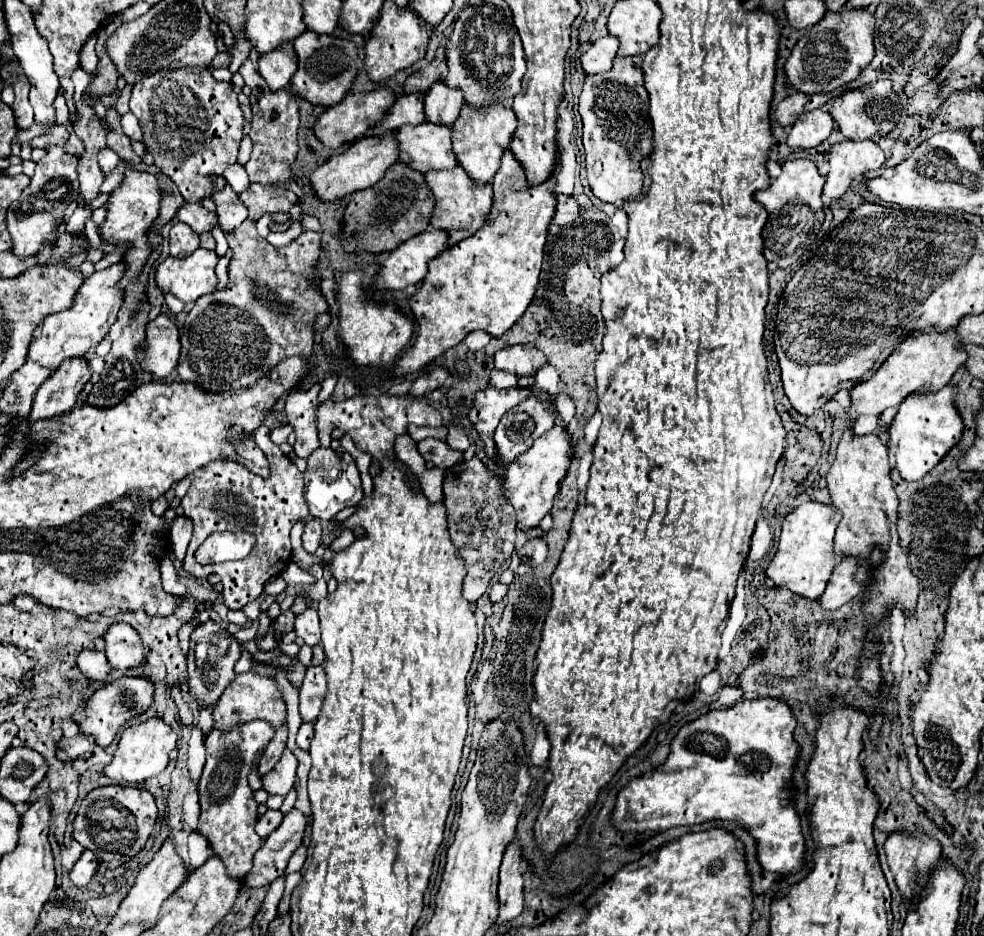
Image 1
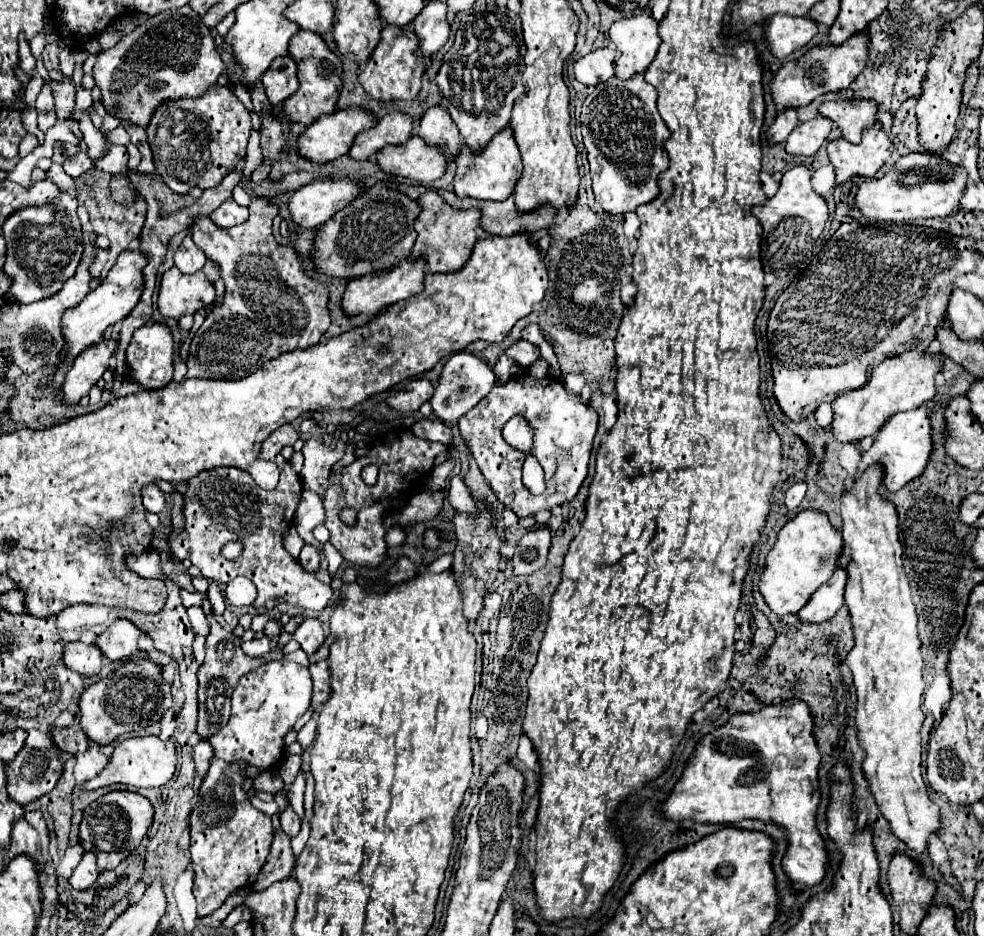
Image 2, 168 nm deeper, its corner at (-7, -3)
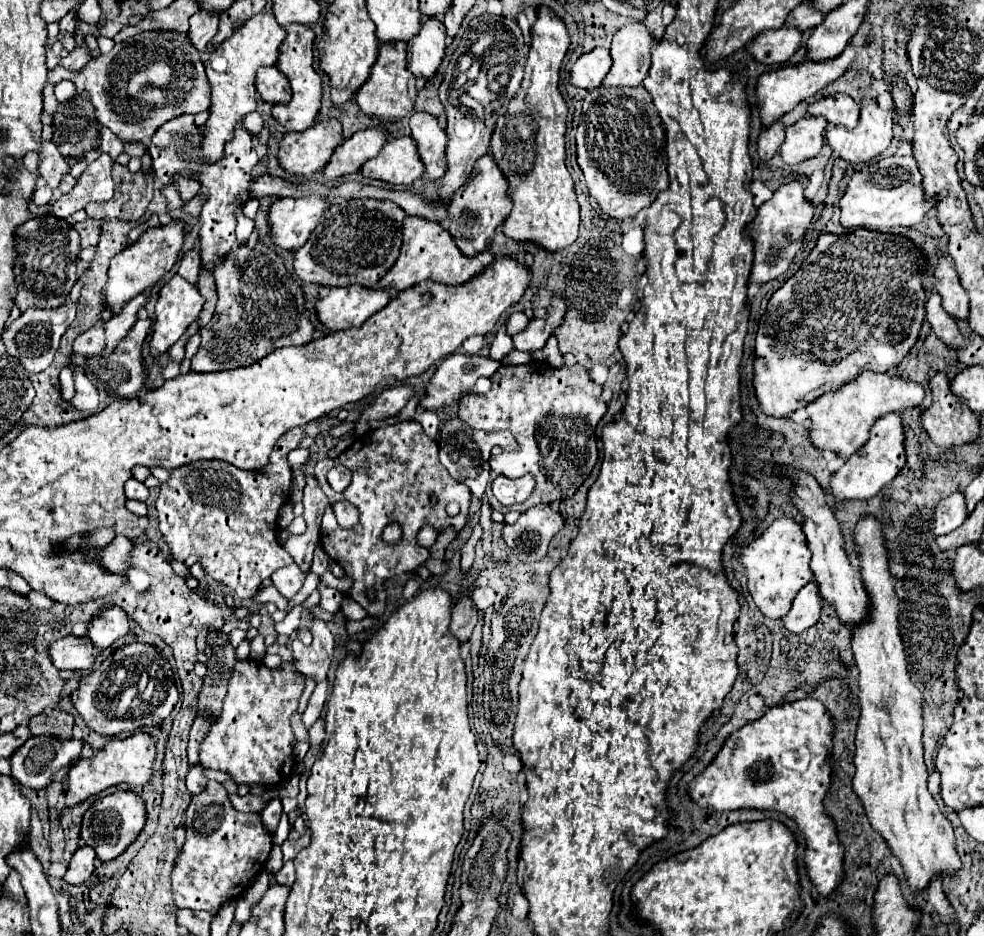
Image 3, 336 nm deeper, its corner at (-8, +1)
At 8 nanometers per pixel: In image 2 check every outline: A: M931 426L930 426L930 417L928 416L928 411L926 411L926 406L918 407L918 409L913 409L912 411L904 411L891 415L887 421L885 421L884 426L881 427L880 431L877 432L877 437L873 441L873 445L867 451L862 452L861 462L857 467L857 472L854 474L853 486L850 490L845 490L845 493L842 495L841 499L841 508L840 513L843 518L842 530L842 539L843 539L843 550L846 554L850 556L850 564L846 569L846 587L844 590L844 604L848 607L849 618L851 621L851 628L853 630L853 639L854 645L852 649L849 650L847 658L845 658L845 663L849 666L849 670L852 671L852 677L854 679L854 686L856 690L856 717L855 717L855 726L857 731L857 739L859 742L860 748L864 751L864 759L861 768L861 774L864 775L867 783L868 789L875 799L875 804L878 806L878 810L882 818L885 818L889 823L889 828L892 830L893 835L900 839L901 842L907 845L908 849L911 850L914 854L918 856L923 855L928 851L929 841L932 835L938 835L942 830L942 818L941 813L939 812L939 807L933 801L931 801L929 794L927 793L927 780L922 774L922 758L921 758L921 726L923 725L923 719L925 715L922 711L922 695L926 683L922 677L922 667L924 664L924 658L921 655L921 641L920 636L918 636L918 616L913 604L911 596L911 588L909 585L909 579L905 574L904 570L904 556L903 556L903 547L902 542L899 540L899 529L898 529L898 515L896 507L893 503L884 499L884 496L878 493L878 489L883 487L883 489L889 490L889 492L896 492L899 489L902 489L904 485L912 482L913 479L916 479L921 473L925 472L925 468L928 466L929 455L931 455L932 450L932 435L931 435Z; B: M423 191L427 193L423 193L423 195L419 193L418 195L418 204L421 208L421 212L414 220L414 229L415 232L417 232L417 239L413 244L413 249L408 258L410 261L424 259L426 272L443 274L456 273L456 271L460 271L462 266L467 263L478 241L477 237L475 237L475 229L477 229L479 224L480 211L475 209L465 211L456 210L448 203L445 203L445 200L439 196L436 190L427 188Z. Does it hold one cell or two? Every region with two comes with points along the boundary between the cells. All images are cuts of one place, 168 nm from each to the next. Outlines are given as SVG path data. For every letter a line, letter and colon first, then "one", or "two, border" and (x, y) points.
A: two, border (855, 478), (871, 464), (878, 464), (883, 471), (881, 477), (881, 484), (883, 486)
B: one

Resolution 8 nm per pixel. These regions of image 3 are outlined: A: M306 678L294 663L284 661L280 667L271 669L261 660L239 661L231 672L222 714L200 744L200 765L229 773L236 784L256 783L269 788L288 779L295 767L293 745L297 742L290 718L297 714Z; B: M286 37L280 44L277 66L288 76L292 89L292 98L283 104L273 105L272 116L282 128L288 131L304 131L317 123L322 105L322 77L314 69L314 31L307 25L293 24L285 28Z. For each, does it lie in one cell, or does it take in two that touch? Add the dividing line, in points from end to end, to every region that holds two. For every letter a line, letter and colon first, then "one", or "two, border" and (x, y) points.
A: one
B: one

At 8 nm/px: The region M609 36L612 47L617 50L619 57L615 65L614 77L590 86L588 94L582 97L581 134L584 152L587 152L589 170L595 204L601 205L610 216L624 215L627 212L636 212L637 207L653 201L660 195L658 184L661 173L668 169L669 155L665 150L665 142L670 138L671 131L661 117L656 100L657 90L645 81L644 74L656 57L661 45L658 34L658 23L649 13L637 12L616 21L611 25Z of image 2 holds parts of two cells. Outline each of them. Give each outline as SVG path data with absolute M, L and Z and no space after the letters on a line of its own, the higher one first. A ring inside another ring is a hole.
M637 12L611 25L609 36L619 57L614 76L626 80L645 74L661 45L658 23L649 13Z
M644 74L621 80L613 77L596 86L590 86L588 94L582 97L581 134L584 152L587 152L589 170L595 204L601 205L610 216L636 212L637 207L653 201L660 195L658 184L661 173L668 169L669 155L665 150L665 142L670 138L671 131L661 117L656 100L657 90L645 81Z

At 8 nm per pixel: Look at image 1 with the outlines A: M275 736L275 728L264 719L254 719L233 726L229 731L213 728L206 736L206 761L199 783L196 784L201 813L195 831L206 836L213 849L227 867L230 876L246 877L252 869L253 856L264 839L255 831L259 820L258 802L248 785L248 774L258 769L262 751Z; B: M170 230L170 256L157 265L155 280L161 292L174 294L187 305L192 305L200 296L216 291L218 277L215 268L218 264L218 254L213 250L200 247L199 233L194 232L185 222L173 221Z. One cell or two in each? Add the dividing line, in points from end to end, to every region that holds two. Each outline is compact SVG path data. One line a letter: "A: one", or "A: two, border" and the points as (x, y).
A: one
B: two, border (199, 247), (188, 254), (170, 255)

